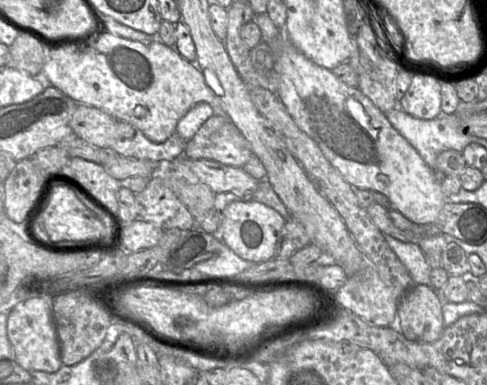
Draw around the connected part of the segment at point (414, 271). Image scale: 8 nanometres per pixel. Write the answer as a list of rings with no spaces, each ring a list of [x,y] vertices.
[[[385,235],[386,242],[409,272],[414,284],[431,287],[441,301],[441,306],[448,302],[443,296],[443,288],[438,290],[430,281],[431,268],[425,260],[425,255],[419,244],[405,243]]]

